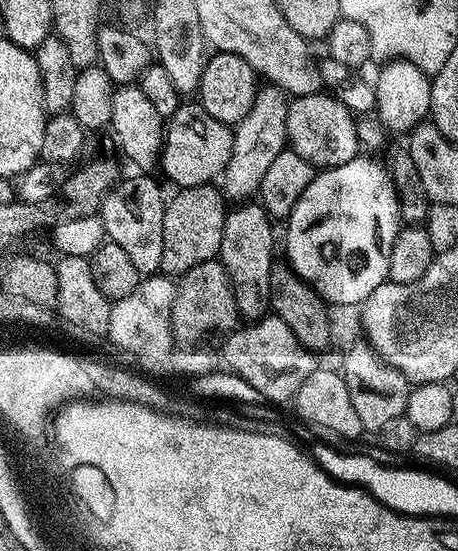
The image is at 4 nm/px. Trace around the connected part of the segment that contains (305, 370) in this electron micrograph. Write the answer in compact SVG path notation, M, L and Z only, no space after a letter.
M267 316L244 326L235 329L221 343L222 358L226 361L225 369L238 374L256 388L267 403L289 403L300 384L304 384L304 380L308 380L308 376L319 369L320 362L314 359L317 358L315 351L302 346L300 340L296 340L296 336L292 334L292 328L288 328L288 324L284 324L284 320L279 318Z

